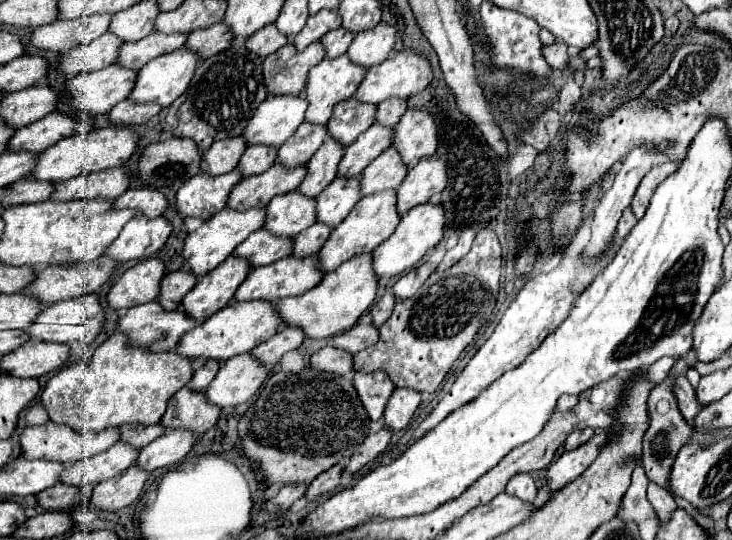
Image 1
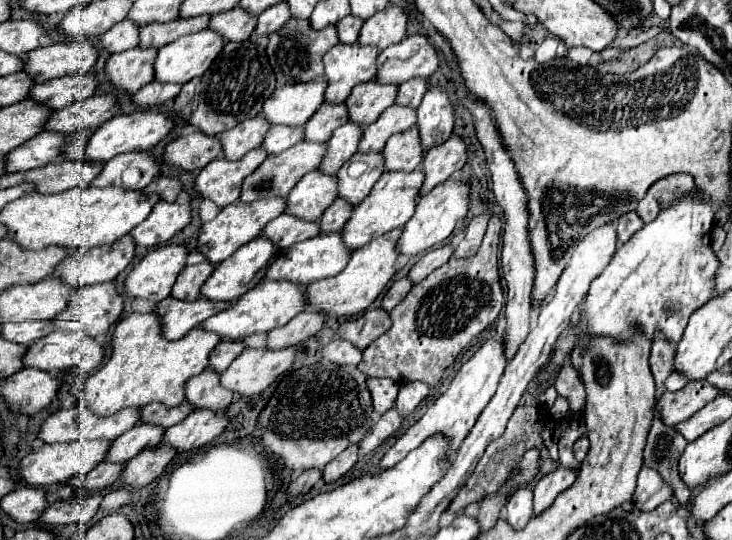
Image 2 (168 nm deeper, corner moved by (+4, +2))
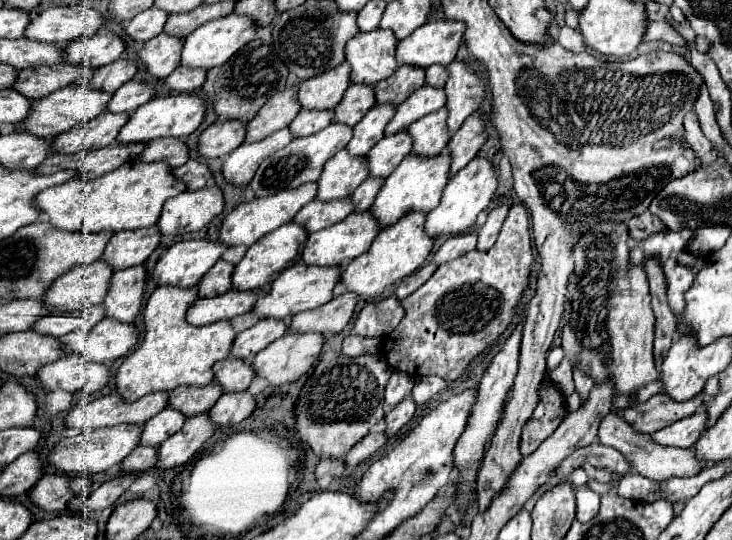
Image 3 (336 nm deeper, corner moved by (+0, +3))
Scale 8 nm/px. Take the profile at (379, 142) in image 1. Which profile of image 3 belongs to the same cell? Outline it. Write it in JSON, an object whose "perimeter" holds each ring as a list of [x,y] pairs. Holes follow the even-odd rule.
{"perimeter":[[[432,86],[418,88],[400,106],[396,106],[396,114],[388,122],[384,136],[394,136],[394,134],[406,130],[412,122],[420,120],[422,116],[440,110],[444,106],[444,100],[446,100],[446,96],[442,94],[442,90],[434,90]]]}

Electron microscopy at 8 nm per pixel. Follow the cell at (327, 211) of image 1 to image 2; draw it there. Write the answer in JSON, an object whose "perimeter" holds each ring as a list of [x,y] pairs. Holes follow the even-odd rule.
{"perimeter":[[[356,153],[350,161],[346,161],[338,171],[340,197],[352,205],[362,201],[384,173],[382,163],[382,153]]]}

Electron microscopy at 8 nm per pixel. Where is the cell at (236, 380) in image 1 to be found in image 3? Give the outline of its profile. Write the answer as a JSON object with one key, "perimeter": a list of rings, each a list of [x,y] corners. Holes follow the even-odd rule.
{"perimeter":[[[284,334],[252,360],[256,376],[266,378],[268,386],[282,386],[306,374],[320,356],[322,334]]]}

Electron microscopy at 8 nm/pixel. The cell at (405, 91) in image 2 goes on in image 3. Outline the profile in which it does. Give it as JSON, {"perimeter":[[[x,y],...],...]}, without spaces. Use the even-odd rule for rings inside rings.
{"perimeter":[[[430,66],[426,68],[426,84],[432,88],[442,88],[446,82],[444,66]]]}

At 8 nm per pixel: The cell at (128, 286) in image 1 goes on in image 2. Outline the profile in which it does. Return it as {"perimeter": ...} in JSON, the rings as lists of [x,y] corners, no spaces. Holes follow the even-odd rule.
{"perimeter":[[[164,245],[150,251],[128,275],[126,295],[160,303],[170,297],[176,277],[186,267],[188,249],[184,245]]]}

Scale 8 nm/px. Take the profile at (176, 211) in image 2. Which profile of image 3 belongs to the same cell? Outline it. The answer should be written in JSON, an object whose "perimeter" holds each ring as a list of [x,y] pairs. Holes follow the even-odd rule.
{"perimeter":[[[216,186],[196,192],[182,192],[166,200],[156,226],[162,236],[182,236],[206,226],[222,212],[222,208],[224,198]]]}

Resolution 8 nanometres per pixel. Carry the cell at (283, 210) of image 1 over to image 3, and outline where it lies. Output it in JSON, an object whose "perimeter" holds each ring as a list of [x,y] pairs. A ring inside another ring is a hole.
{"perimeter":[[[340,150],[330,158],[318,178],[316,198],[322,202],[334,202],[348,198],[366,180],[366,158],[354,158],[346,150]]]}

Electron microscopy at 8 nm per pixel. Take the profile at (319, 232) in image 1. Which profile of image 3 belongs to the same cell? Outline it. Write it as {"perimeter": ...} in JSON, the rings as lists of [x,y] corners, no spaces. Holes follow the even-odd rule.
{"perimeter":[[[366,178],[362,182],[362,186],[348,198],[352,202],[352,206],[354,206],[354,212],[358,212],[358,210],[364,212],[364,210],[368,210],[372,206],[382,182],[384,180],[380,180],[380,178]]]}

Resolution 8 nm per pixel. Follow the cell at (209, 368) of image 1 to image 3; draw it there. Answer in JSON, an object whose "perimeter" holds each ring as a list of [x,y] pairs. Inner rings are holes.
{"perimeter":[[[274,318],[258,320],[252,328],[244,330],[236,336],[230,358],[250,362],[260,350],[264,350],[268,344],[272,344],[274,340],[278,340],[284,334],[286,334],[286,322],[278,322]]]}

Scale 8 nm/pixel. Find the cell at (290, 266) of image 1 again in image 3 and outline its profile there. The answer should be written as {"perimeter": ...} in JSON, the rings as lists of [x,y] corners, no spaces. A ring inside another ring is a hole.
{"perimeter":[[[354,212],[346,220],[334,224],[330,228],[324,228],[320,232],[310,234],[306,240],[304,252],[302,252],[302,262],[306,262],[308,266],[344,266],[370,248],[378,230],[380,228],[374,222],[374,218],[370,216],[370,212],[362,212],[362,214]]]}

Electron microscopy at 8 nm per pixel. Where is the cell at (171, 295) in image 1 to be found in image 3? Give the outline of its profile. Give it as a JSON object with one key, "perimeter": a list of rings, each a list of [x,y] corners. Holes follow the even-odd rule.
{"perimeter":[[[218,260],[196,284],[200,298],[218,296],[230,290],[230,274],[234,270],[234,264],[228,264],[224,260]]]}

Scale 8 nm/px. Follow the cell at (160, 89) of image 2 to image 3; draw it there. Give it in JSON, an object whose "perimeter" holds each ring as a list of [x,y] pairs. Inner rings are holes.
{"perimeter":[[[178,66],[178,70],[174,70],[170,76],[164,78],[162,86],[172,92],[188,94],[188,92],[198,92],[204,78],[206,78],[206,70],[186,70]]]}

